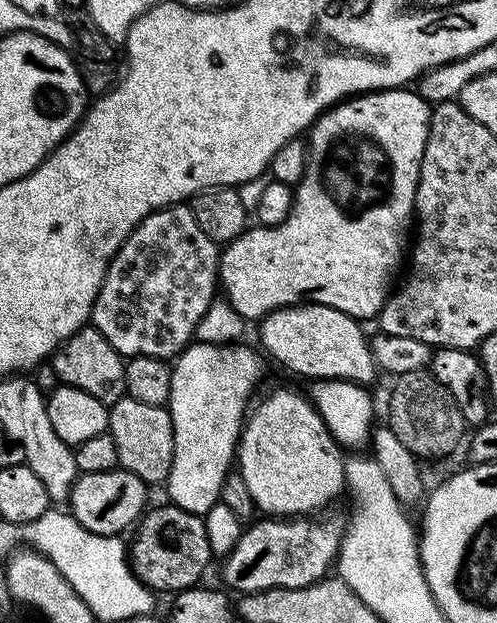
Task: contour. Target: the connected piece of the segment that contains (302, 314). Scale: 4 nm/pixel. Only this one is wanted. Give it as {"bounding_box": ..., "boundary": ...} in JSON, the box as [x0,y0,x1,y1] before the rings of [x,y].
{"bounding_box":[258,303,377,385],"boundary":[[[301,303],[293,307],[279,307],[258,320],[259,343],[284,367],[295,375],[304,375],[307,381],[321,379],[349,379],[353,383],[371,385],[377,374],[377,364],[368,336],[363,336],[360,320],[320,303]]]}

